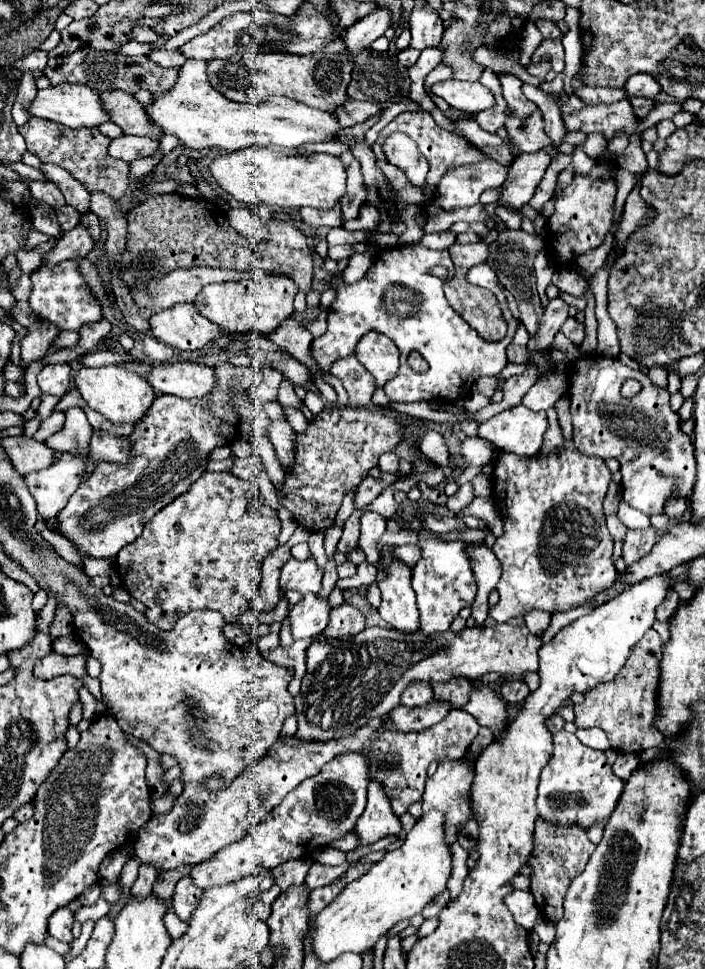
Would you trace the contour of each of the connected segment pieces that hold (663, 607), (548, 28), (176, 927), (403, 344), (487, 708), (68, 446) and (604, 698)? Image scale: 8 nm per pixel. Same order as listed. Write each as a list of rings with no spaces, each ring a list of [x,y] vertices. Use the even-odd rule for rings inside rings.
[[[670,590],[666,594],[666,600],[662,600],[662,604],[656,608],[656,618],[660,622],[668,622],[670,616],[676,612],[676,608],[678,608],[678,594],[674,590]]]
[[[538,20],[536,22],[538,24],[538,30],[542,32],[542,36],[544,36],[544,40],[558,40],[558,38],[562,38],[564,34],[556,28],[556,24],[554,22],[550,22],[550,20]]]
[[[172,910],[164,916],[164,924],[166,924],[166,930],[172,938],[180,938],[182,932],[186,932],[186,922],[182,922]]]
[[[406,244],[406,246],[396,246],[396,248],[384,250],[374,260],[368,274],[360,282],[346,284],[340,278],[326,278],[326,284],[334,286],[338,296],[336,296],[334,304],[330,306],[330,310],[328,310],[328,330],[326,330],[326,334],[312,342],[312,356],[318,362],[318,366],[324,372],[328,372],[330,364],[334,360],[355,353],[356,338],[360,338],[368,330],[376,330],[380,334],[386,334],[398,346],[398,350],[402,354],[400,356],[400,367],[396,376],[394,376],[394,380],[390,380],[390,384],[385,384],[383,387],[386,396],[394,402],[420,402],[420,400],[448,400],[448,402],[454,402],[454,400],[464,400],[464,398],[470,398],[472,384],[478,376],[498,376],[504,370],[504,366],[508,364],[506,346],[514,338],[518,320],[508,310],[506,296],[496,284],[498,278],[496,278],[494,270],[488,264],[478,264],[478,266],[472,266],[466,275],[466,279],[470,284],[488,288],[496,294],[496,298],[500,302],[500,308],[502,308],[502,314],[504,314],[504,320],[508,324],[508,332],[502,340],[488,342],[488,340],[482,340],[482,336],[478,336],[478,332],[474,332],[474,328],[470,328],[470,324],[466,324],[466,320],[462,320],[462,316],[452,306],[448,306],[448,302],[444,298],[442,278],[424,272],[424,266],[445,267],[448,270],[448,280],[455,276],[454,264],[452,264],[452,258],[450,258],[448,250],[428,250],[428,248],[422,248],[420,244]],[[412,350],[418,350],[428,360],[428,364],[430,364],[428,372],[418,374],[418,372],[410,370],[410,366],[406,362],[406,356]]]
[[[486,686],[474,688],[470,692],[470,702],[462,710],[472,714],[480,722],[480,726],[492,728],[494,736],[502,734],[506,722],[510,720],[506,712],[506,702]]]
[[[80,406],[66,410],[66,422],[64,428],[50,438],[46,438],[46,444],[50,448],[58,448],[62,452],[70,452],[72,456],[78,456],[86,460],[88,446],[90,446],[92,428],[88,424],[88,418]]]
[[[652,628],[644,634],[644,638],[630,650],[630,656],[622,668],[622,672],[606,684],[598,684],[590,692],[582,704],[574,706],[576,726],[592,728],[598,726],[606,732],[614,750],[620,752],[636,752],[654,748],[662,744],[662,734],[654,730],[652,722],[656,718],[656,686],[658,686],[658,662],[662,658],[662,638],[652,632]]]

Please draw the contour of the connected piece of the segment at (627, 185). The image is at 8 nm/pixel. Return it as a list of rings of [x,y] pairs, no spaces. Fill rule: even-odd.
[[[618,168],[618,172],[616,172],[616,184],[618,184],[618,196],[616,196],[616,204],[614,204],[614,224],[620,220],[624,202],[628,198],[630,190],[634,188],[634,174],[628,172],[628,170],[624,170],[624,168]]]

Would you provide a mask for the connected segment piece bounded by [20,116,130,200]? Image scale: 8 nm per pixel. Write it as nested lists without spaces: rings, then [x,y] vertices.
[[[32,116],[24,126],[20,126],[20,134],[26,140],[26,146],[32,154],[36,154],[44,164],[58,164],[64,170],[68,170],[76,180],[80,180],[88,192],[100,190],[108,196],[120,200],[128,190],[128,172],[130,164],[124,160],[114,160],[108,156],[108,144],[110,138],[100,134],[98,128],[66,128],[62,124],[54,124],[52,120],[42,120],[38,116]]]

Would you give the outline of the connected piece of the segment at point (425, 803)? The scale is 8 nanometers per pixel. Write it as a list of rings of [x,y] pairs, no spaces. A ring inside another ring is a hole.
[[[442,760],[436,774],[428,778],[422,796],[422,810],[440,810],[446,824],[462,826],[470,816],[472,774],[464,760]]]

